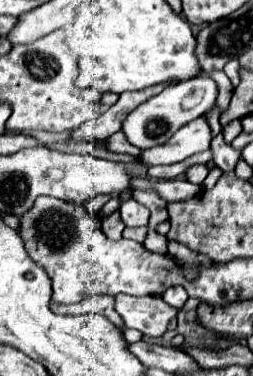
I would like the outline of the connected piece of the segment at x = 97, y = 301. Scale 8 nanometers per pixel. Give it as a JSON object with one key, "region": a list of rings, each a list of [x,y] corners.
{"region":[[[92,295],[92,297],[86,297],[78,303],[70,303],[70,305],[52,303],[52,311],[54,313],[98,313],[98,315],[108,317],[114,325],[124,327],[122,317],[114,311],[114,297],[110,297],[110,295]]]}

